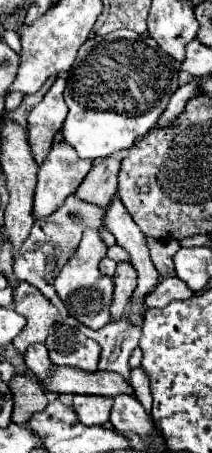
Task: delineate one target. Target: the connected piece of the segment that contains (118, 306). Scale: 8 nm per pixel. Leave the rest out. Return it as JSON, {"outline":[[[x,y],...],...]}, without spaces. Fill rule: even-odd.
{"outline":[[[118,262],[116,274],[114,274],[114,300],[110,306],[112,318],[118,320],[124,314],[124,308],[128,300],[132,298],[132,292],[136,288],[136,272],[130,262]]]}

